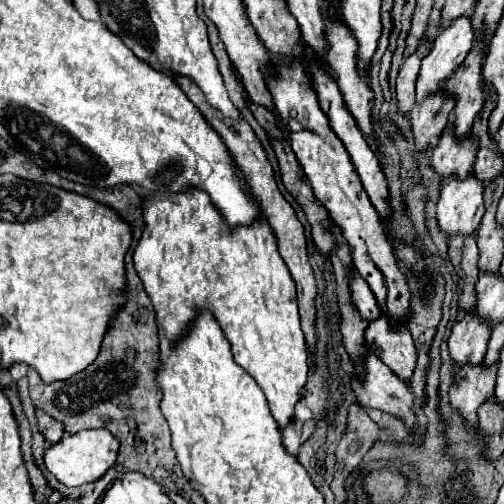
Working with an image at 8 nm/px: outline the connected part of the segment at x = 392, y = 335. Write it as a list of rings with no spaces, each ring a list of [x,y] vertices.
[[[381,314],[379,320],[369,324],[365,340],[375,356],[381,358],[393,370],[393,374],[399,376],[401,382],[409,384],[417,364],[417,348],[411,340],[409,330],[405,326],[397,326],[397,330],[391,330],[389,318]]]

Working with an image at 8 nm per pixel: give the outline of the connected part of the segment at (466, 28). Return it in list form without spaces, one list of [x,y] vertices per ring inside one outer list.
[[[469,14],[455,18],[451,26],[441,30],[441,34],[435,38],[431,54],[421,62],[421,72],[417,78],[417,102],[435,92],[439,84],[445,82],[459,64],[463,64],[465,56],[473,48],[473,38],[475,32]]]

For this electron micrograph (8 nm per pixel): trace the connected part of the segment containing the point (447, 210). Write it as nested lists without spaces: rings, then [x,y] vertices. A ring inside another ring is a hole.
[[[467,174],[465,180],[457,176],[447,178],[441,188],[441,198],[437,204],[437,220],[443,232],[453,234],[471,234],[477,230],[483,218],[483,182],[475,174]]]

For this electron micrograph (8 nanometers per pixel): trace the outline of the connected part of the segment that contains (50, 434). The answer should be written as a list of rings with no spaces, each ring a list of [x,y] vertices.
[[[37,410],[37,420],[39,420],[39,430],[41,430],[41,434],[49,440],[49,442],[53,442],[53,444],[57,444],[61,438],[63,438],[63,424],[59,422],[59,420],[55,420],[55,418],[51,418],[49,414],[45,414],[43,410]]]

